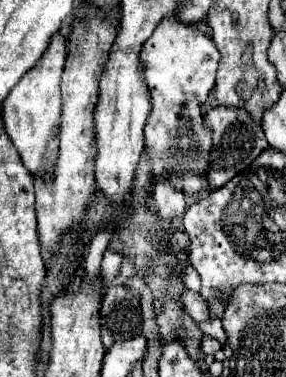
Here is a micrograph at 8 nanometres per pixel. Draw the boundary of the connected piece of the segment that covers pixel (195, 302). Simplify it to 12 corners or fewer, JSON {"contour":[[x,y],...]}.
{"contour":[[199,293],[181,295],[185,311],[197,323],[209,319],[209,303]]}

